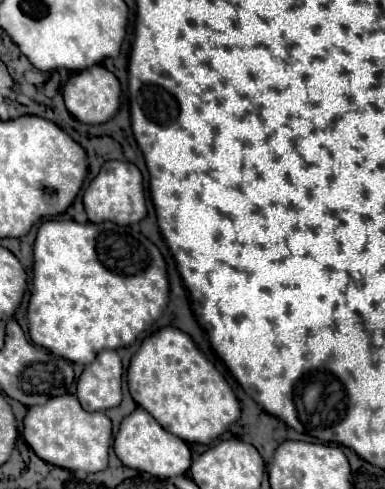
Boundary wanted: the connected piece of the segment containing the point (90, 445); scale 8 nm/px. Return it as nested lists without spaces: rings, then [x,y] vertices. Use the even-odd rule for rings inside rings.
[[[65,394],[45,402],[43,406],[29,408],[23,426],[23,438],[47,464],[85,472],[99,472],[107,468],[111,446],[111,420],[103,412],[85,412],[77,396]]]

